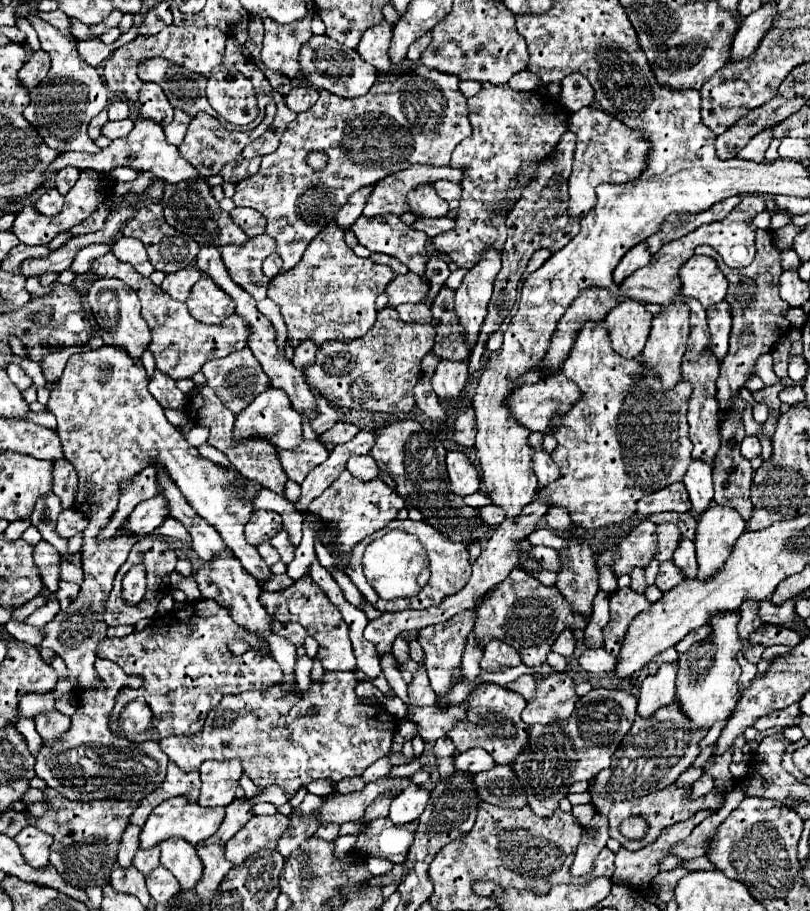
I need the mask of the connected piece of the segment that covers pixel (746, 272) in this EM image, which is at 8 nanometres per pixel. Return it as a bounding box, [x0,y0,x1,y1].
[696,230,790,420]

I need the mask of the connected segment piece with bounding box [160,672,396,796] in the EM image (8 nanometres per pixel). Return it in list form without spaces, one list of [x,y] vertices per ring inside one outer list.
[[[326,672],[324,678],[322,678],[320,682],[314,682],[314,680],[312,680],[310,688],[308,688],[304,694],[298,692],[296,686],[290,686],[290,690],[282,690],[278,684],[272,686],[272,688],[268,688],[268,690],[254,690],[254,692],[228,694],[228,696],[224,696],[224,698],[220,700],[220,704],[208,714],[208,718],[206,718],[206,722],[204,722],[204,728],[202,728],[198,734],[194,734],[194,736],[190,736],[190,738],[186,738],[186,736],[168,736],[168,738],[160,740],[160,746],[162,746],[162,750],[166,752],[166,756],[168,756],[170,760],[174,760],[180,768],[186,768],[186,770],[190,770],[190,768],[200,768],[200,764],[206,762],[206,760],[232,760],[232,758],[240,758],[242,764],[244,764],[244,774],[250,776],[252,782],[254,782],[256,786],[266,788],[266,786],[276,784],[276,786],[284,788],[284,792],[286,792],[288,796],[294,796],[302,786],[308,786],[312,780],[326,778],[326,780],[332,780],[332,782],[340,782],[342,778],[362,776],[362,772],[364,772],[370,764],[374,764],[378,758],[384,758],[384,756],[390,752],[392,736],[394,736],[392,732],[396,730],[396,718],[390,716],[390,714],[386,714],[386,712],[382,712],[382,710],[376,708],[376,706],[364,706],[364,704],[356,698],[354,688],[356,688],[354,672]]]

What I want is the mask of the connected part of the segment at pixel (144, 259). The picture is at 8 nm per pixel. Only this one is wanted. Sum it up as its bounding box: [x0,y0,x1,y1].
[112,238,154,276]

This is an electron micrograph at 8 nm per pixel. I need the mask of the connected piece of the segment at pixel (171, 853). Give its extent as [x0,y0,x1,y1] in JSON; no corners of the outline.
[160,838,202,888]

